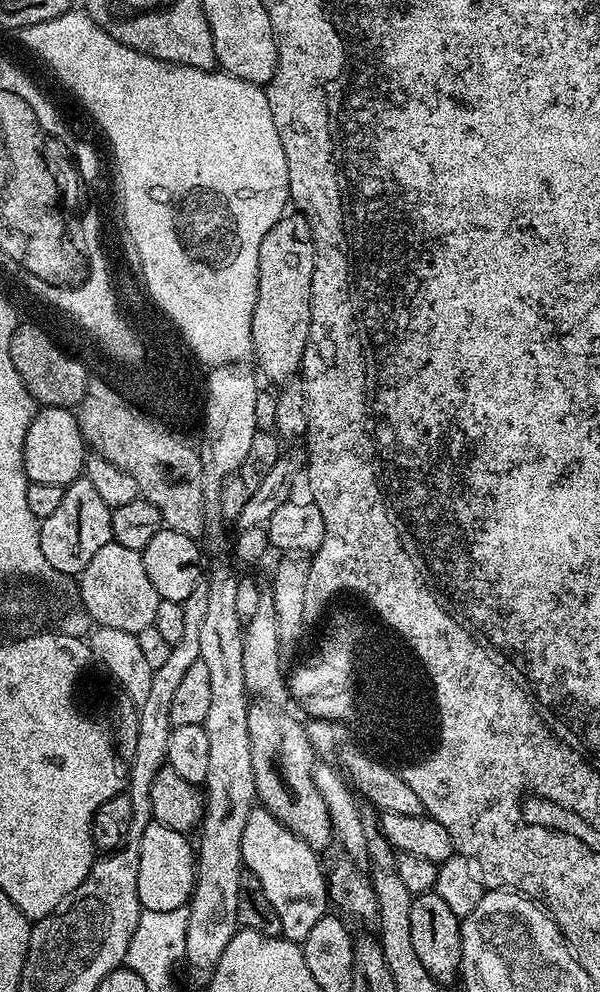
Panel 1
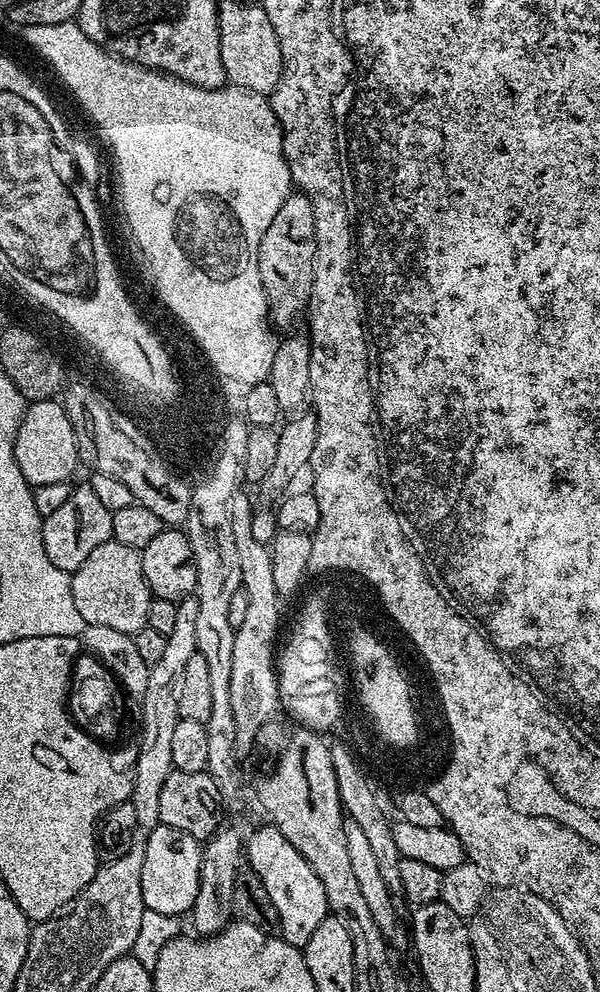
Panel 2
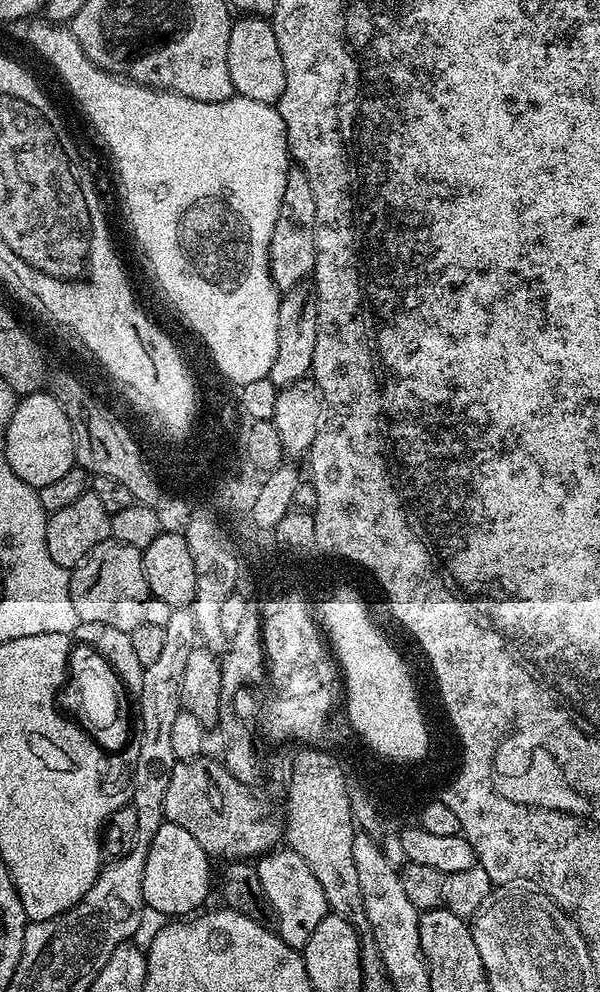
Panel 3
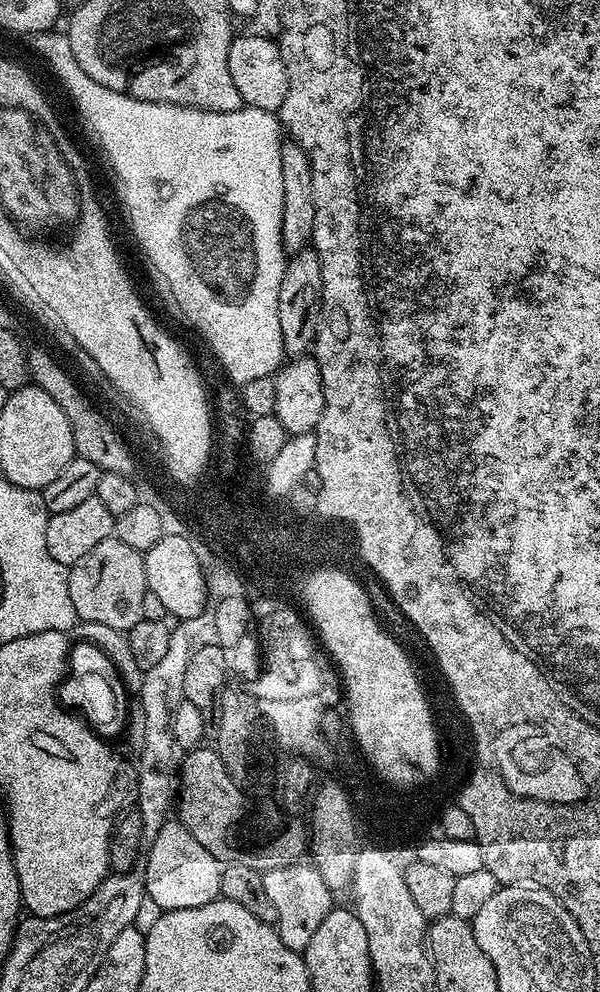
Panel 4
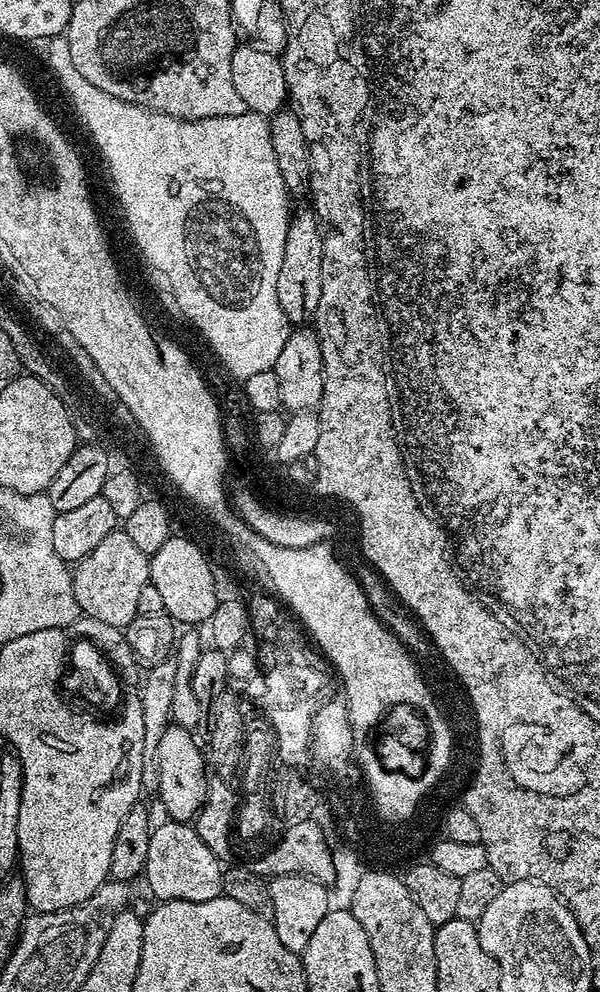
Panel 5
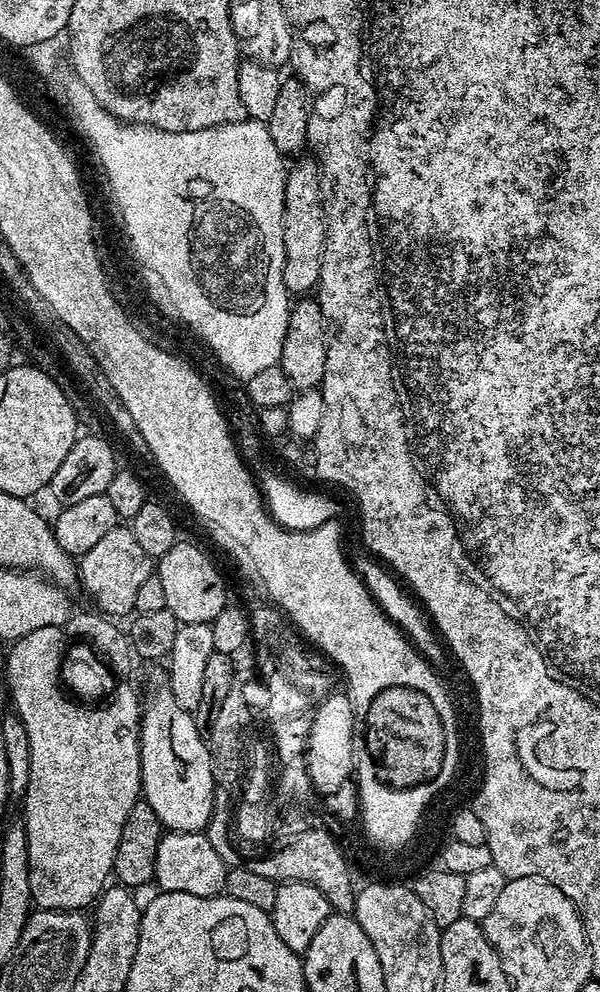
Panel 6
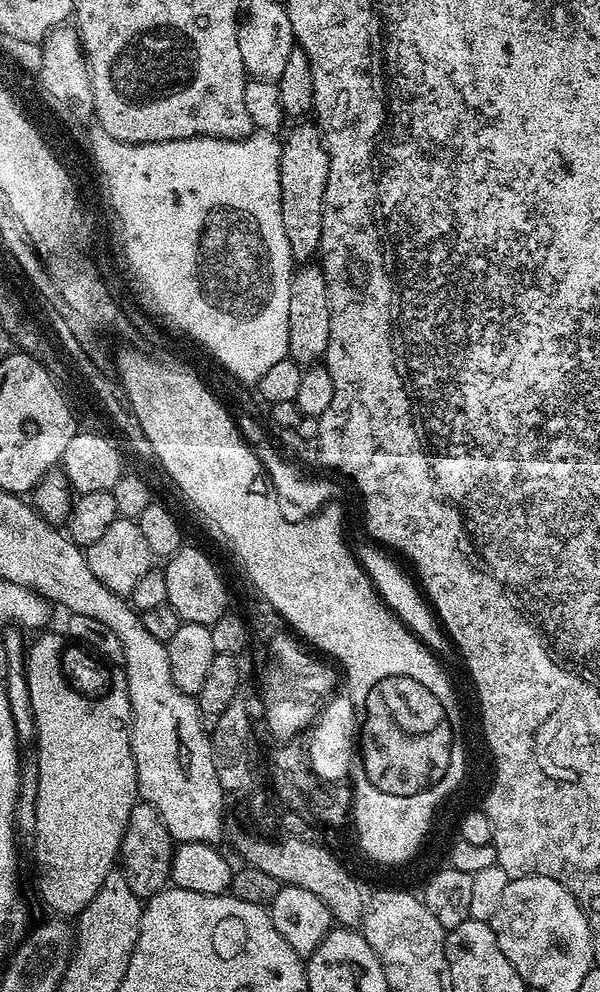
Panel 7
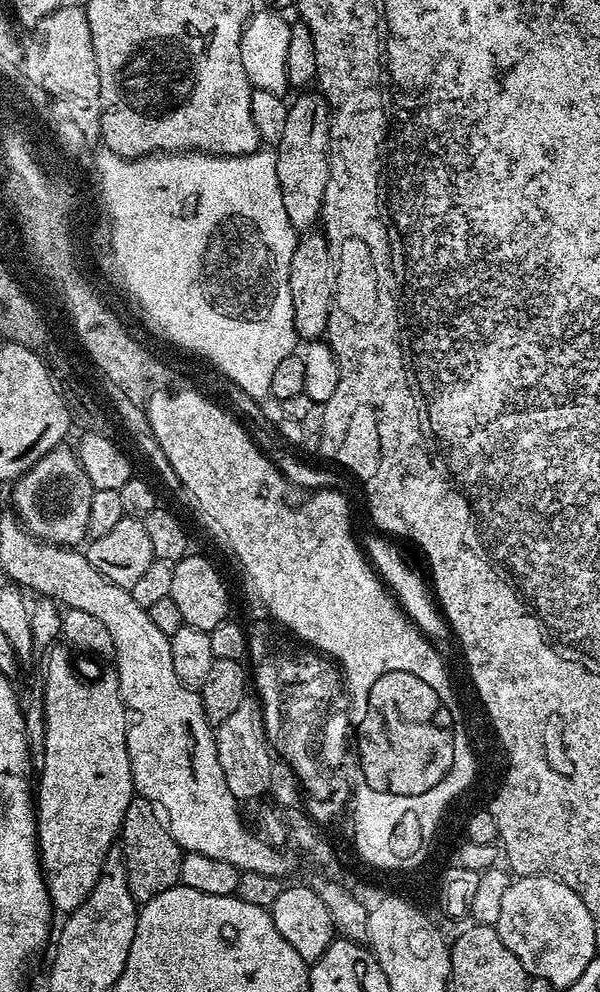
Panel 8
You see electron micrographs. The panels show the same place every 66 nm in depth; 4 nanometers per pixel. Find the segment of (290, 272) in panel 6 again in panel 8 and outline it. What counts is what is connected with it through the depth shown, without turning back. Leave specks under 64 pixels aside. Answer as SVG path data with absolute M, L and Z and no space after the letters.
M304 90L295 101L289 103L286 114L286 131L282 133L280 143L275 145L276 169L278 170L278 186L282 190L282 206L286 209L286 218L290 218L290 226L297 233L309 231L312 223L319 221L324 207L326 182L328 181L328 121L330 113L323 92L319 90Z

